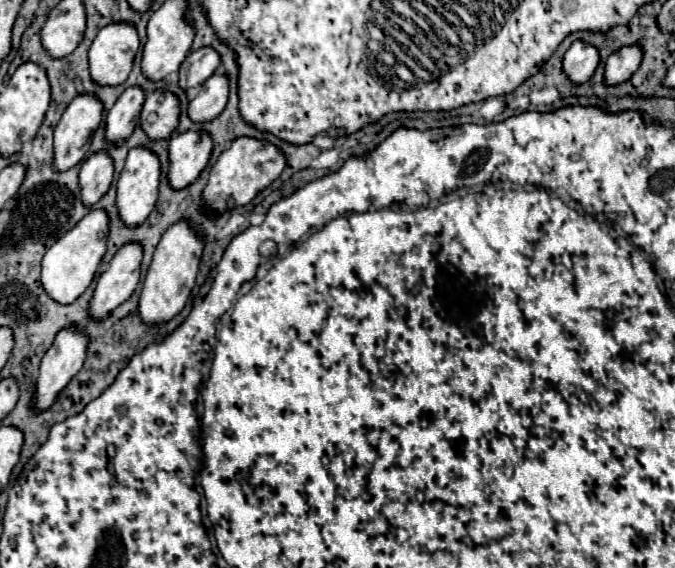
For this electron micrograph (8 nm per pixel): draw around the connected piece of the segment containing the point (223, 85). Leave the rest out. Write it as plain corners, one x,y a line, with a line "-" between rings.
215,73
207,83
201,85
199,93
189,101
187,115
195,123
205,123
215,119
227,105
229,85
223,73

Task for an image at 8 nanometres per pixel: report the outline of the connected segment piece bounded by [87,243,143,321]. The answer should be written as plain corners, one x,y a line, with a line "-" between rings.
139,243
121,247
111,259
105,273
101,273
95,293
89,301
89,317
93,321
105,321
113,309
127,301
139,283
139,265
143,249

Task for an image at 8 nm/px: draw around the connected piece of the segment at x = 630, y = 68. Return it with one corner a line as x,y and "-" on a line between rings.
623,47
605,61
605,85
621,85
639,67
639,47

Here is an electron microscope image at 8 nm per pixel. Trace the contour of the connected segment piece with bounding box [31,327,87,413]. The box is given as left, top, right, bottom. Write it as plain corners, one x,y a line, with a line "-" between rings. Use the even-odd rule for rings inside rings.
75,327
61,331
41,361
41,371
35,385
35,395
31,407
37,413
47,411
67,383
79,373
85,361
87,337
81,335

